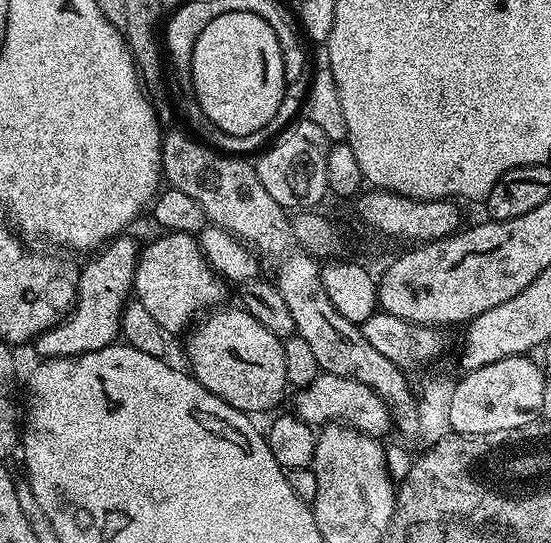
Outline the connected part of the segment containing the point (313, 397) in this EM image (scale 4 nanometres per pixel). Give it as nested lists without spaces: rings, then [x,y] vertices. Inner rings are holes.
[[[320,373],[312,383],[298,388],[295,394],[293,414],[310,427],[342,423],[355,427],[362,435],[372,435],[374,439],[382,440],[389,427],[389,408],[384,399],[369,385],[344,375],[329,375]]]

